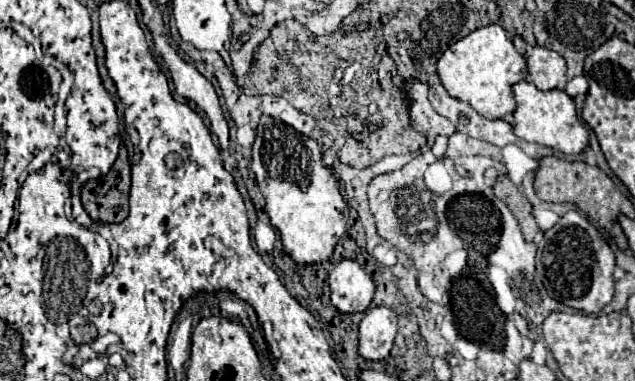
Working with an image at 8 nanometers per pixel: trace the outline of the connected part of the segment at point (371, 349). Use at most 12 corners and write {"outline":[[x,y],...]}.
{"outline":[[386,306],[366,310],[358,324],[358,354],[384,360],[398,316]]}

